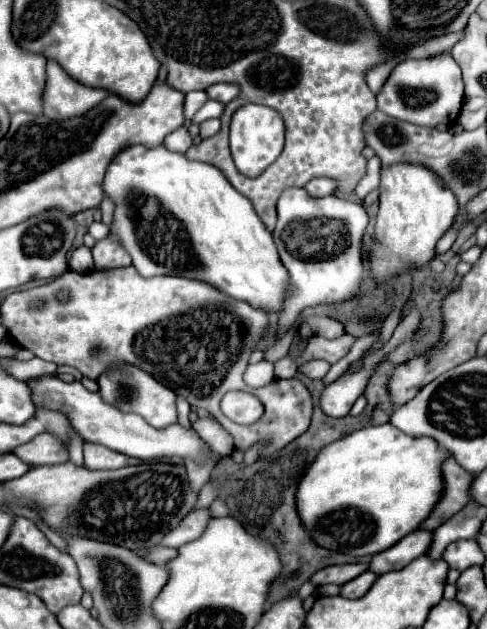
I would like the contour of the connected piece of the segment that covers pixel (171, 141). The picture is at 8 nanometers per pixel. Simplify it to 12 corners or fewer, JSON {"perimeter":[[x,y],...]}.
{"perimeter":[[185,127],[169,133],[163,141],[169,151],[185,153],[193,139]]}

